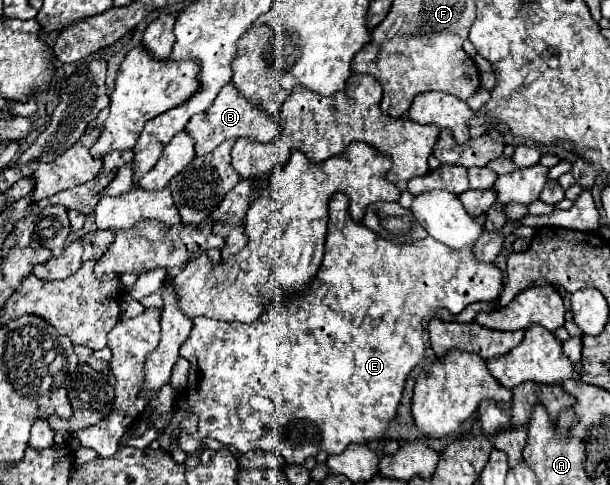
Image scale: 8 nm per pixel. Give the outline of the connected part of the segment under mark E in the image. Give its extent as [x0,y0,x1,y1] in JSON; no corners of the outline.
[178,192,502,464]

